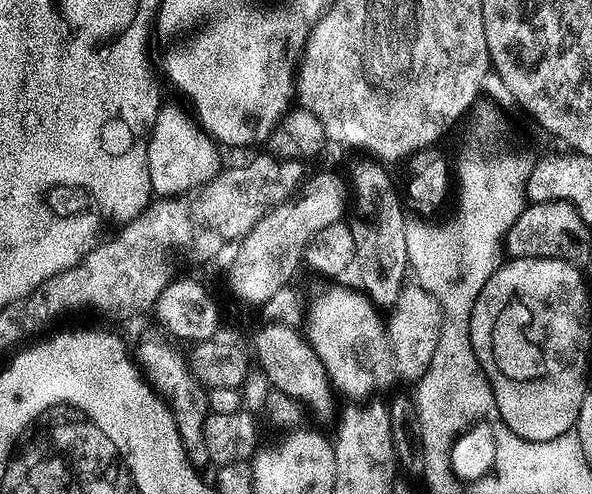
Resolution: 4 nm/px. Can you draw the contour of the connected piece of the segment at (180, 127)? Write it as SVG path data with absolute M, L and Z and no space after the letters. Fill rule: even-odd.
M161 104L152 127L148 139L148 166L152 192L157 198L191 194L212 180L222 168L217 142L204 132L203 125L189 110L188 113L176 105Z

